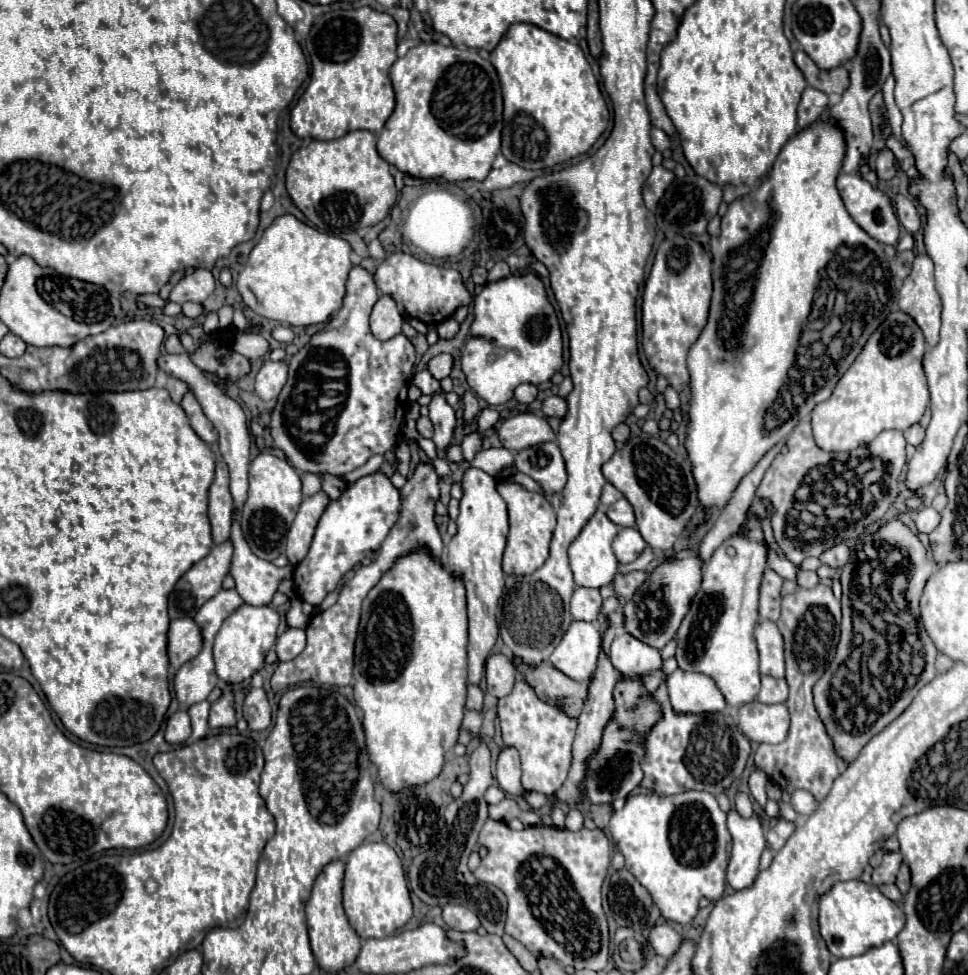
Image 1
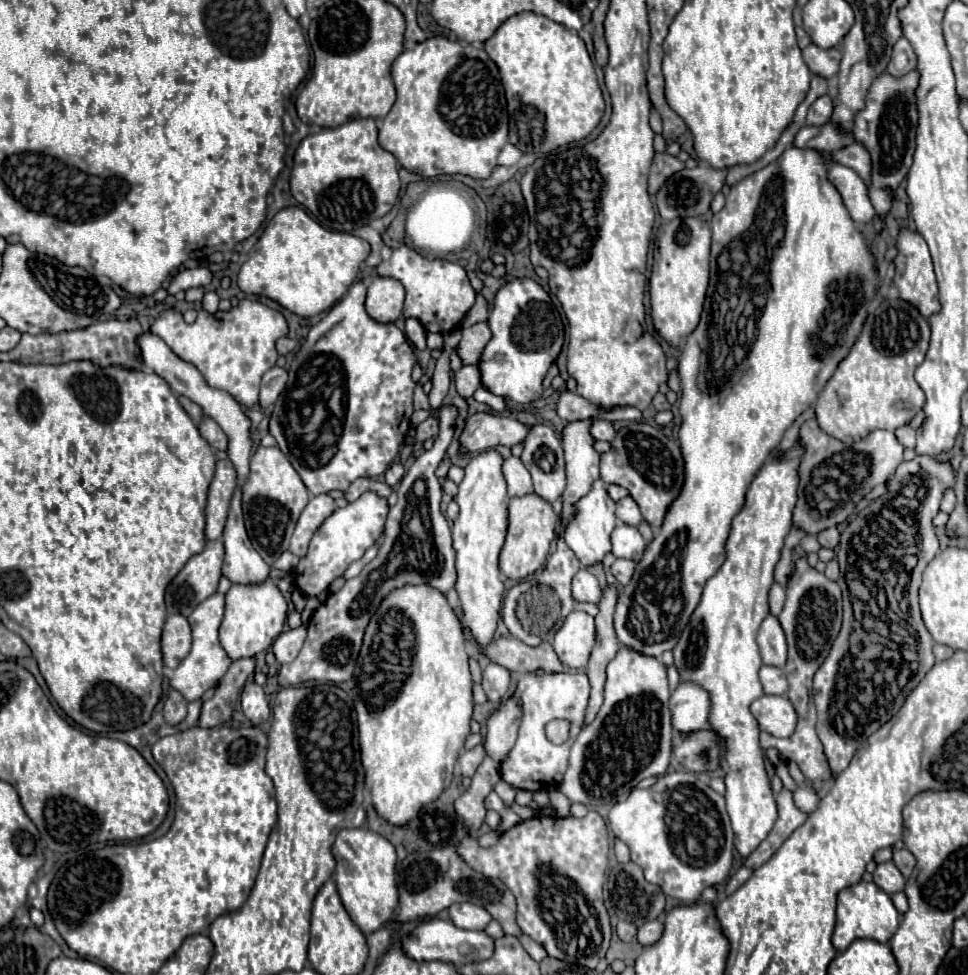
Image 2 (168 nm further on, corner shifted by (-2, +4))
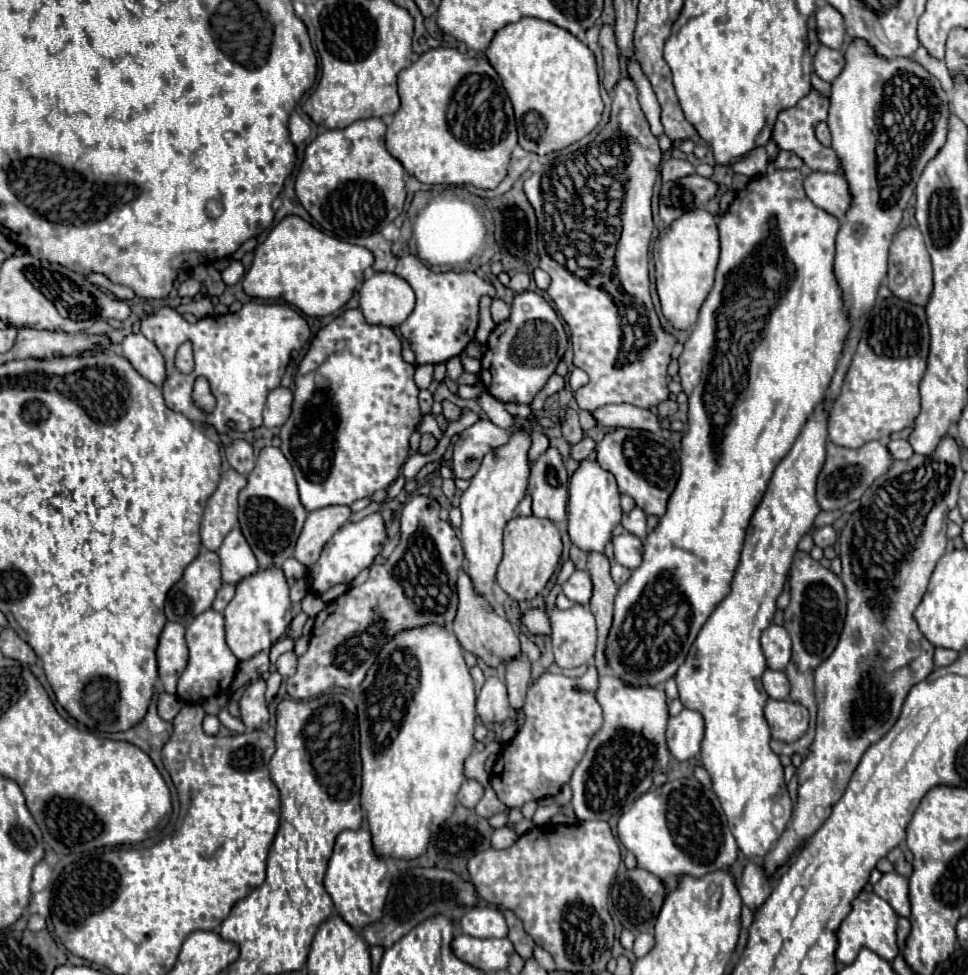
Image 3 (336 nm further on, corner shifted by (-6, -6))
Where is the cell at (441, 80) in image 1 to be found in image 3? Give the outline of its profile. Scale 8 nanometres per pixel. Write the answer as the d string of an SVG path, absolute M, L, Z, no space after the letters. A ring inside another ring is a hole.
M436 47L420 55L416 63L398 73L400 109L394 113L386 131L388 151L404 165L404 169L426 185L474 185L480 189L496 189L506 177L512 149L518 143L516 119L506 89L486 57L464 55L452 47Z

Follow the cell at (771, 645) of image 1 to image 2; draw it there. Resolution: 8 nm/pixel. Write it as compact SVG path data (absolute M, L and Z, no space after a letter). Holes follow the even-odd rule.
M768 615L758 631L758 647L764 665L784 667L786 665L786 639L780 627L780 621L774 615Z

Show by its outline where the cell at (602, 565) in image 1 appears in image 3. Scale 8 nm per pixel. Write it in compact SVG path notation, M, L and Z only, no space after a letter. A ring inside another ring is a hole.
M586 457L580 461L580 467L570 477L568 489L568 533L576 547L582 551L598 551L604 553L606 543L612 539L612 529L620 523L620 491L616 487L616 479L610 471L602 469L596 459Z

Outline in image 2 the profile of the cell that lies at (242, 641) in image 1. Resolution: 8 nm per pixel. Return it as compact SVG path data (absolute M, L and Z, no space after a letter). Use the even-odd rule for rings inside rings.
M270 579L260 585L232 585L226 593L226 615L220 625L220 643L228 657L236 661L266 651L280 635L286 621L286 613L286 599Z

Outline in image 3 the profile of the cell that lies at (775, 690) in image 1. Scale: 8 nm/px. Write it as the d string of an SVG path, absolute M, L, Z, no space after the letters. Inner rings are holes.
M766 669L762 675L762 683L766 693L772 699L788 699L790 693L790 683L784 671L774 671L774 669Z

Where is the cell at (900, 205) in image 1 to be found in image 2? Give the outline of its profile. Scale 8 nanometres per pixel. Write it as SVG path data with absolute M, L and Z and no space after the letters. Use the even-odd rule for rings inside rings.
M862 143L860 145L850 145L850 147L840 149L840 151L834 151L832 157L834 157L834 161L854 169L862 177L862 181L866 185L870 185L872 163L870 163L870 153L866 151L866 147L862 147Z

